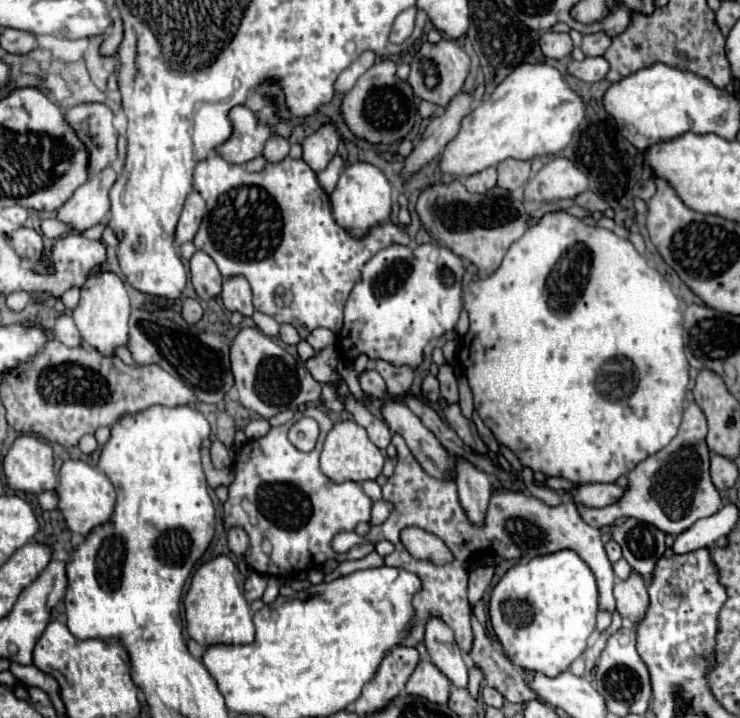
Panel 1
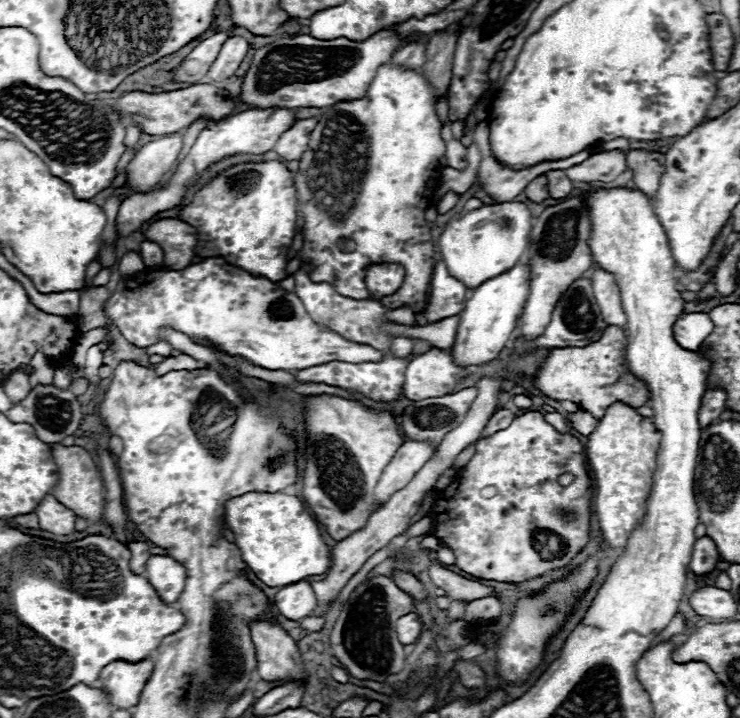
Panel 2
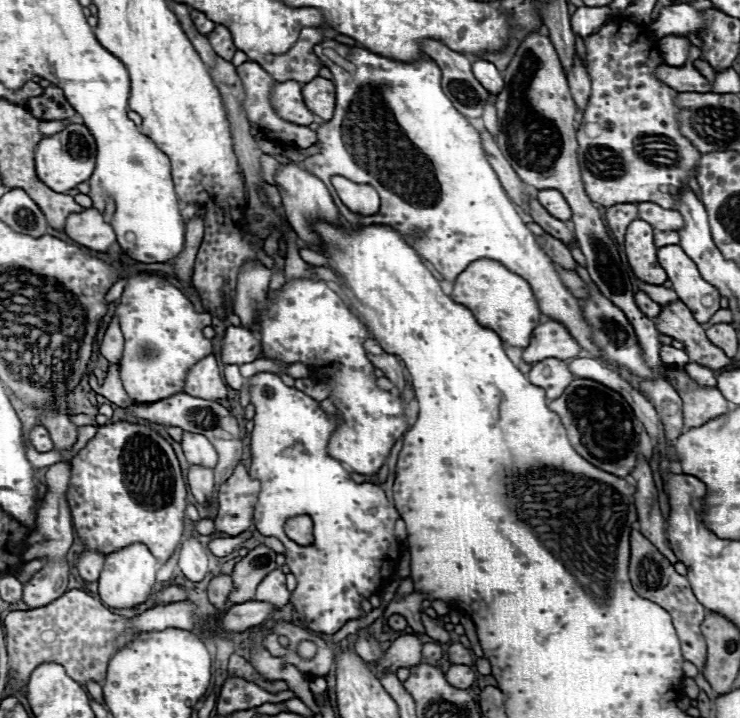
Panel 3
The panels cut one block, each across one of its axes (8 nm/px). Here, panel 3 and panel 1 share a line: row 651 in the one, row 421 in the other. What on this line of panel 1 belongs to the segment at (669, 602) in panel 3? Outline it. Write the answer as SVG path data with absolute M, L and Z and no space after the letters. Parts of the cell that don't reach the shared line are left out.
M690 402L684 410L684 418L676 438L654 456L642 460L628 474L628 488L618 502L606 508L578 506L578 512L582 520L586 520L586 524L594 528L606 528L618 518L636 518L656 526L664 534L678 536L696 520L714 516L722 508L722 498L710 480L708 466L706 416L696 402Z

